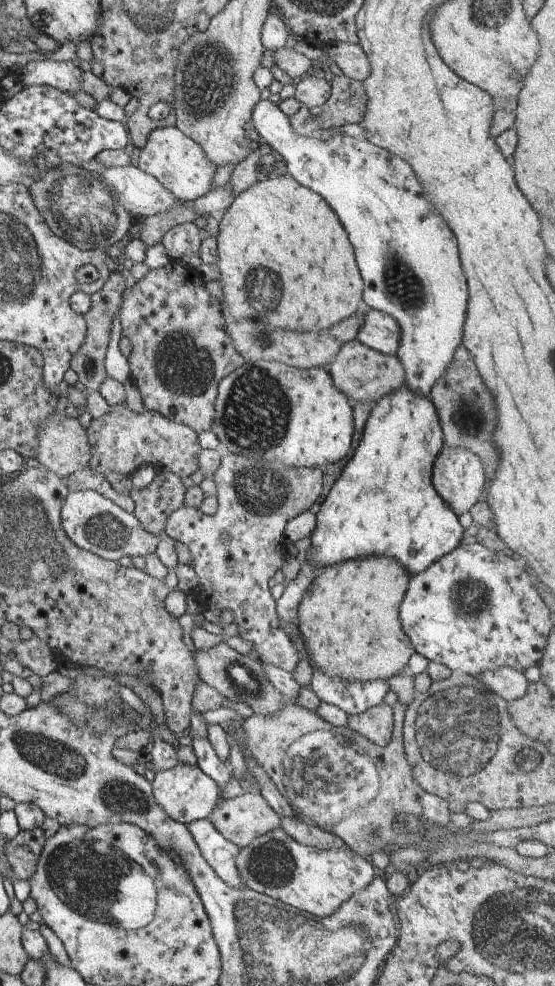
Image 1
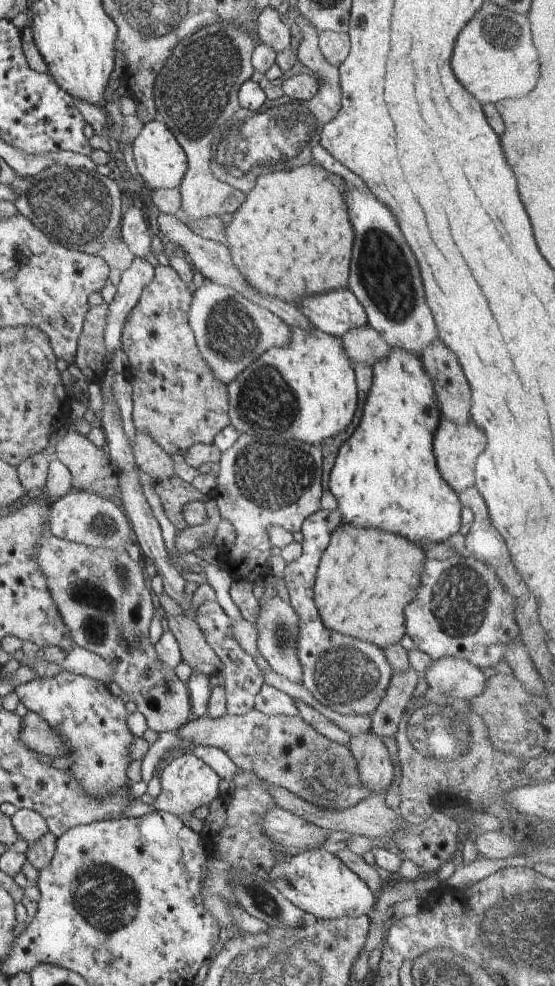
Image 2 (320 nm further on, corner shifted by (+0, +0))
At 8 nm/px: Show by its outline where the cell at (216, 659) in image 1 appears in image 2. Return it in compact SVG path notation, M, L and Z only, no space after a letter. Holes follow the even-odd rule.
M167 615L169 629L176 638L183 661L192 670L208 676L222 673L223 664L205 639L198 623L188 615Z

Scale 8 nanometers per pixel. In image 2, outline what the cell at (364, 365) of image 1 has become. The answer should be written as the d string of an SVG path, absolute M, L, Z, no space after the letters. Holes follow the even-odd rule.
M370 325L353 328L343 334L343 345L352 363L370 366L390 352L391 347Z

